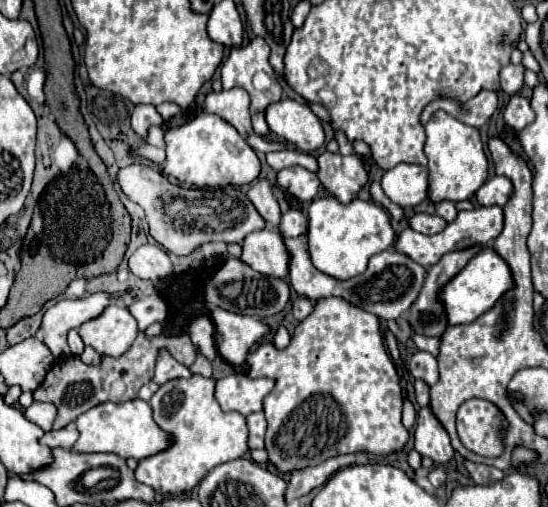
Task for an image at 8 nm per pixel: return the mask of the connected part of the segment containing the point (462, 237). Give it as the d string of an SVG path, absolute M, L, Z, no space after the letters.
M493 205L493 207L475 207L471 211L459 211L457 219L451 221L441 233L435 233L435 235L423 235L423 233L417 233L413 229L403 229L395 243L393 243L393 249L411 257L415 263L423 265L423 267L431 267L435 265L445 253L449 251L461 251L461 249L469 249L473 245L491 245L493 239L499 237L503 229L503 209Z

